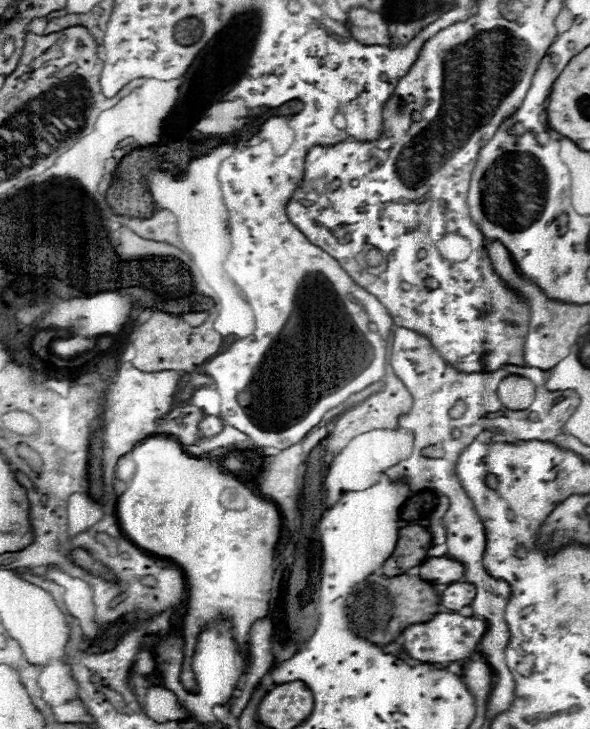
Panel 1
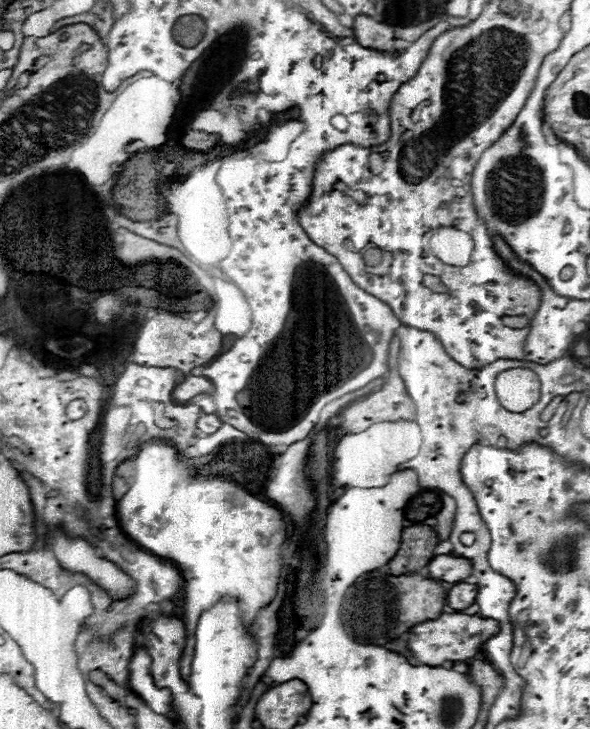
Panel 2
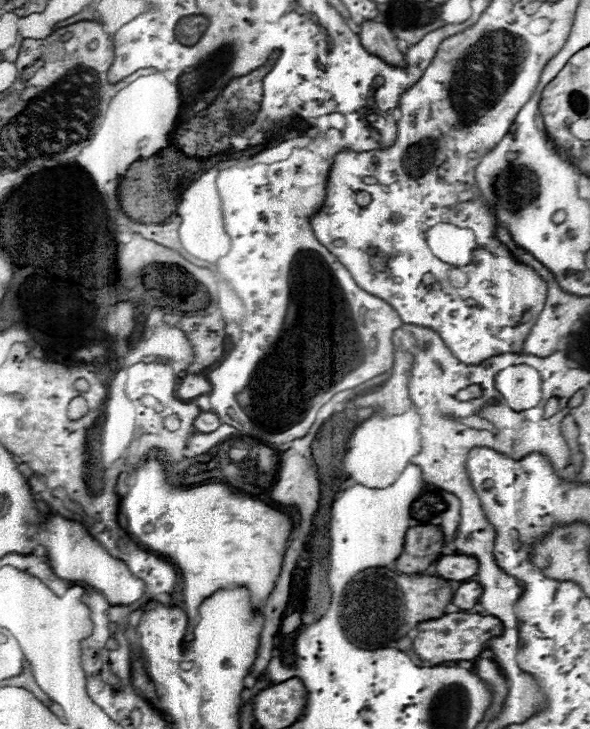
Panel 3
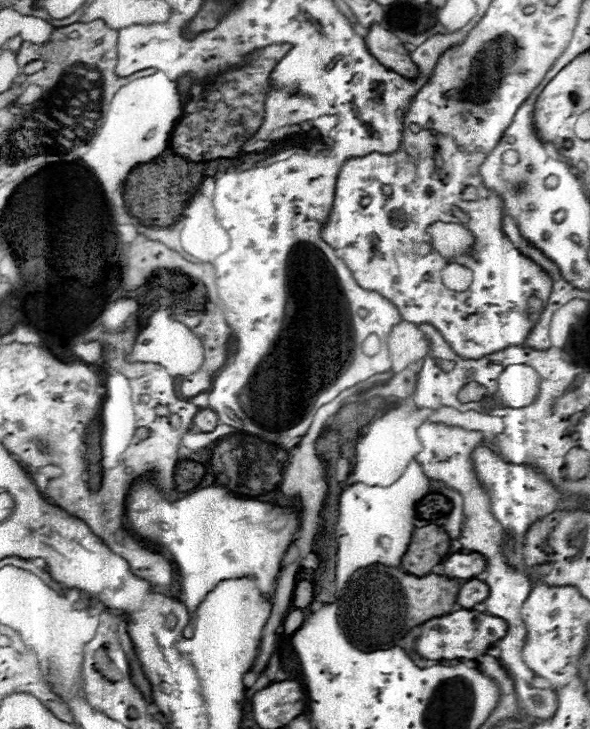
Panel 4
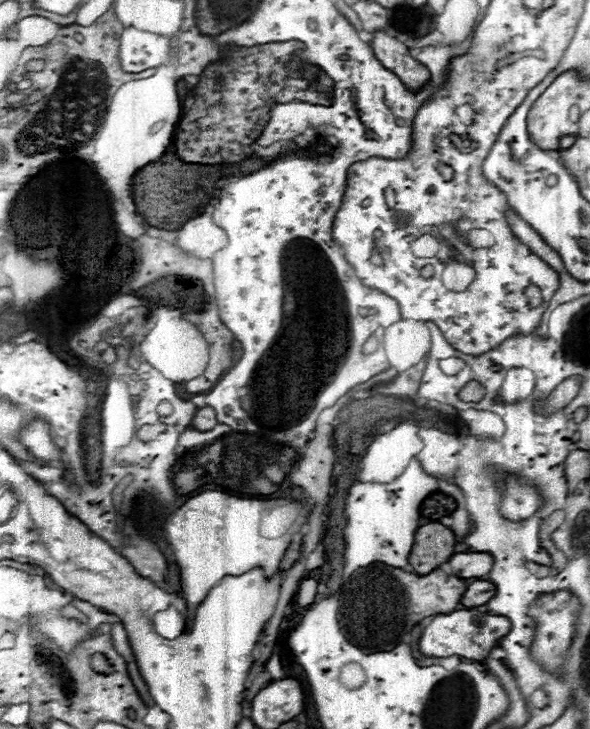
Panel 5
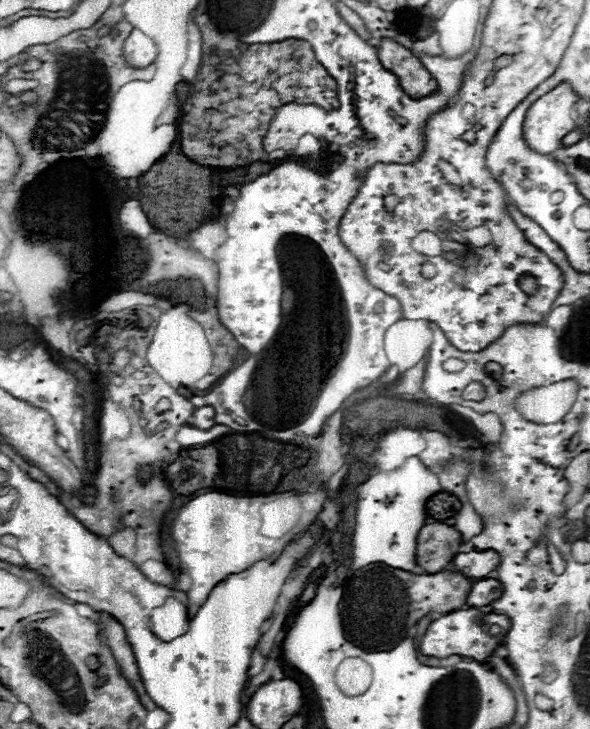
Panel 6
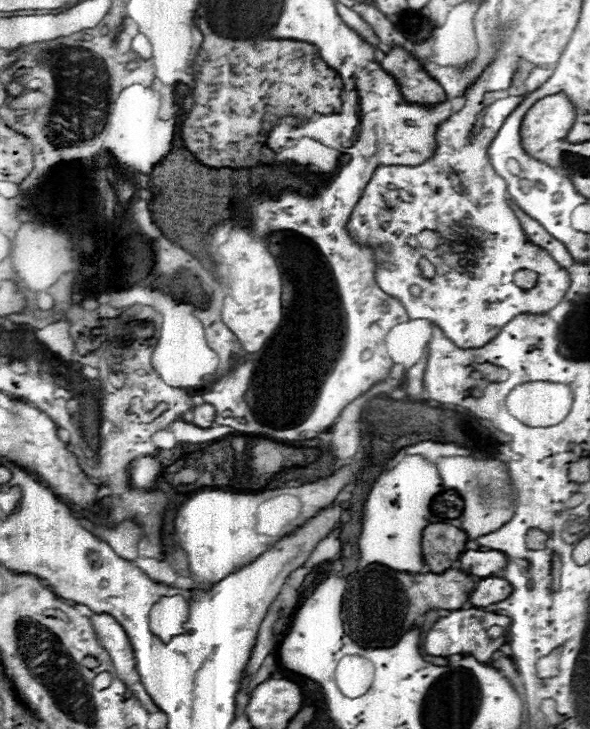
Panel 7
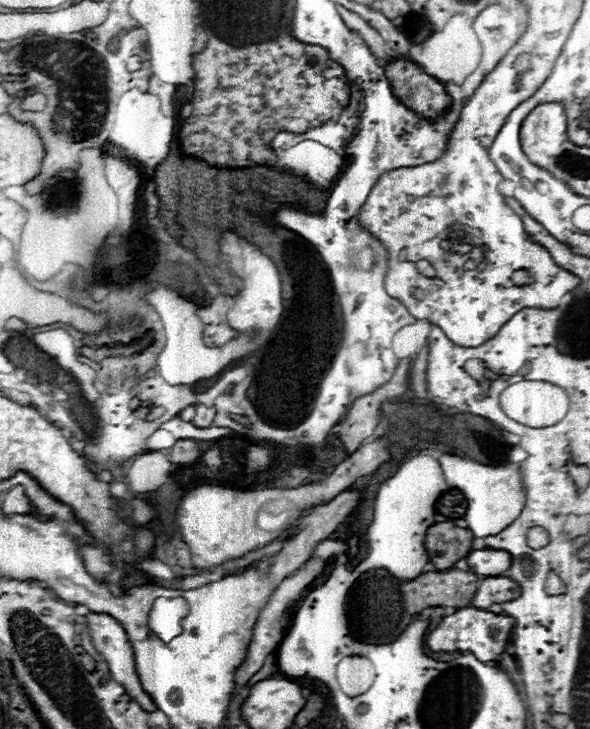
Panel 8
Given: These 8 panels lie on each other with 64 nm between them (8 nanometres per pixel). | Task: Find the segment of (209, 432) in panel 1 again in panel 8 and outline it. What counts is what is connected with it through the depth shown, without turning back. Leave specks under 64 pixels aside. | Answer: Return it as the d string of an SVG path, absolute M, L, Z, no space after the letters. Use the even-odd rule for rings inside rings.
M196 404L194 408L196 408L196 414L192 418L192 424L200 426L200 428L212 426L212 420L216 416L216 408L214 406L204 406L204 404Z

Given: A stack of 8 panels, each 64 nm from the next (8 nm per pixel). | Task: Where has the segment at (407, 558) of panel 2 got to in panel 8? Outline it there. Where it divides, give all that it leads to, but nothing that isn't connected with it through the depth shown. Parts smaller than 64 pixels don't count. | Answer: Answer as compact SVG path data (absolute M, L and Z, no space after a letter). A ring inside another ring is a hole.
M440 522L432 524L426 530L424 546L430 562L440 572L452 568L458 560L466 558L466 554L472 550L472 540L474 536L468 528L458 528L452 522Z

